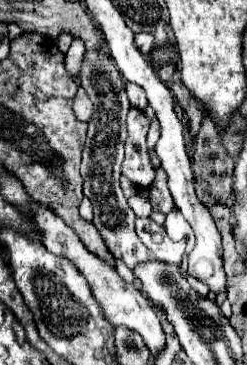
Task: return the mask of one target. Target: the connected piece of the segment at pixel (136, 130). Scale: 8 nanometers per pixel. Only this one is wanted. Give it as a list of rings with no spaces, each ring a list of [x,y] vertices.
[[[132,109],[128,115],[128,139],[126,139],[126,157],[122,163],[122,173],[140,189],[146,189],[154,181],[154,167],[146,149],[148,119],[144,111]]]

